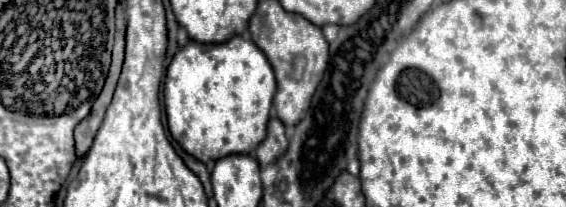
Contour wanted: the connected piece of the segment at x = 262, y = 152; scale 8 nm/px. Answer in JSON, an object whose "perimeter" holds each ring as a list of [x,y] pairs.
{"perimeter":[[[271,118],[269,120],[269,128],[267,130],[269,130],[267,132],[267,138],[253,152],[255,158],[257,158],[257,162],[261,164],[261,168],[277,162],[285,154],[285,150],[289,146],[287,136],[285,136],[285,126],[277,118]]]}

